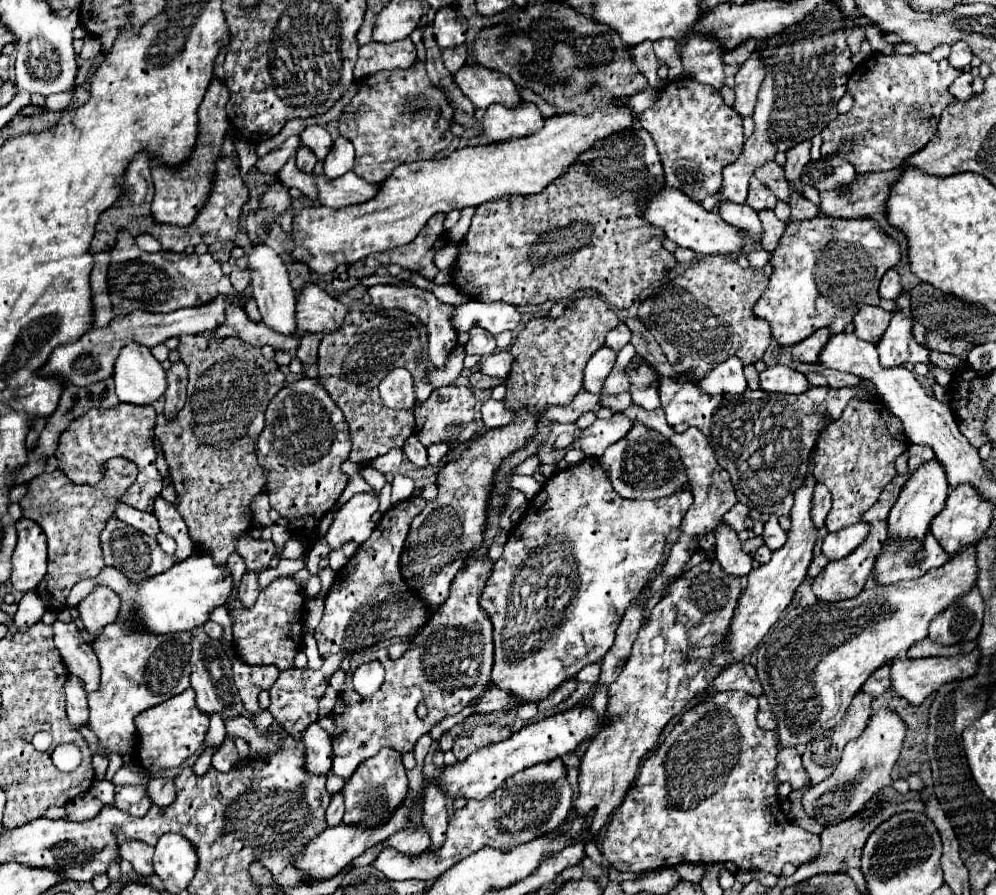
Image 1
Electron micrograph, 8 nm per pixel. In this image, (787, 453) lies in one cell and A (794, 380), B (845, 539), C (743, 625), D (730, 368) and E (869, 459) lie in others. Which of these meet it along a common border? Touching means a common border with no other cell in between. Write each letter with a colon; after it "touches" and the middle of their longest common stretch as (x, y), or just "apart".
A: touches (783, 392)
B: apart
C: touches (797, 488)
D: touches (730, 393)
E: touches (849, 401)

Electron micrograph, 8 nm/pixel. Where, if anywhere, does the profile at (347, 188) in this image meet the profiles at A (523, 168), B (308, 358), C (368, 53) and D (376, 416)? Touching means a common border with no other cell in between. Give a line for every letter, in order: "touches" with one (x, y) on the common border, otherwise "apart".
A: touches (353, 203)
B: apart
C: apart
D: apart

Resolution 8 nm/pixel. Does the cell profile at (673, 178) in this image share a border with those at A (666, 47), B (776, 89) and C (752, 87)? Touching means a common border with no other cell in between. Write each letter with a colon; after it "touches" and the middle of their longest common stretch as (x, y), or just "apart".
A: touches (675, 79)
B: touches (729, 163)
C: touches (737, 113)

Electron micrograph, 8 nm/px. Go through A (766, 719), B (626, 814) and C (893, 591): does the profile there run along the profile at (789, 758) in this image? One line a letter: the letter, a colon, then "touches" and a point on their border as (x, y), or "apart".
A: apart
B: touches (776, 767)
C: touches (787, 747)

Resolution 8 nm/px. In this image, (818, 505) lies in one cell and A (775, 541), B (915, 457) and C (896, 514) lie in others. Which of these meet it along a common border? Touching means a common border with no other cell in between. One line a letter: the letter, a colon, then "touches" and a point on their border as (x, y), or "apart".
A: apart
B: apart
C: apart

